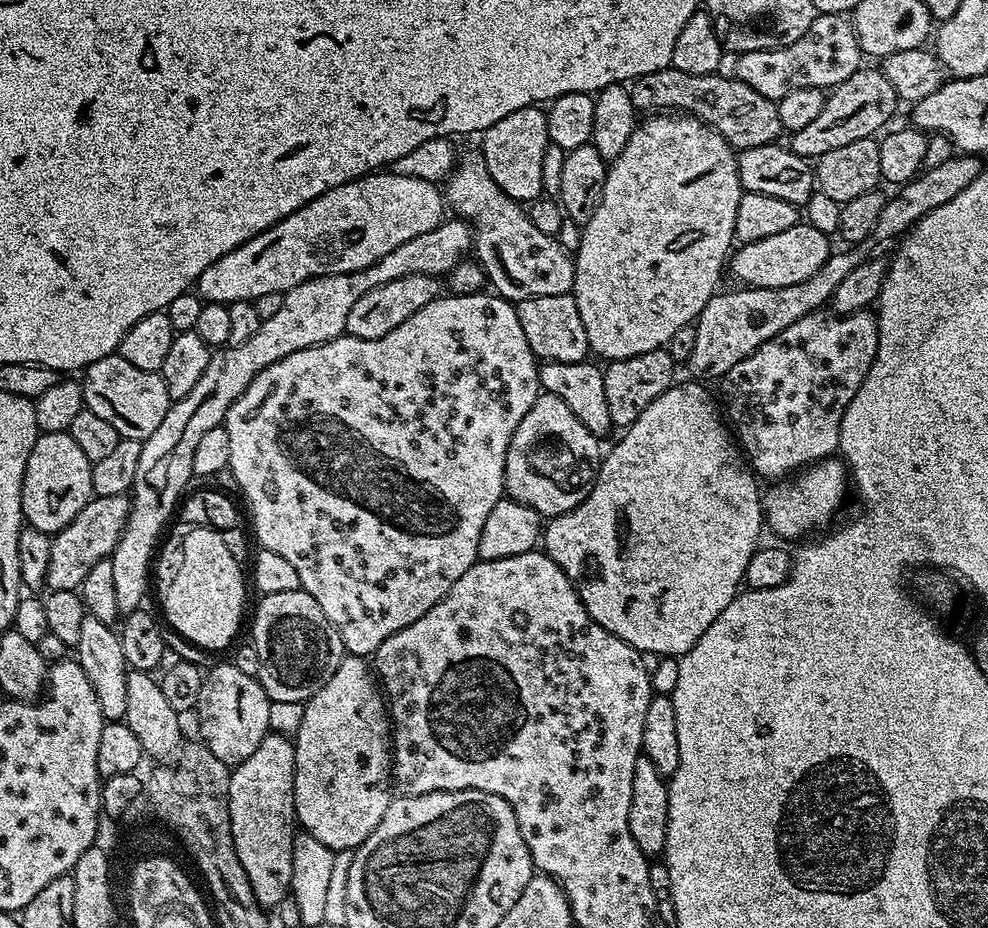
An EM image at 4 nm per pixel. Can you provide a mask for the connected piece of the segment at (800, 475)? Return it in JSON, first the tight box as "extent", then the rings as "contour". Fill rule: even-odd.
{"extent":[762,459,850,541],"contour":[[[843,459],[818,460],[807,468],[799,469],[795,474],[773,483],[769,488],[772,489],[769,492],[767,489],[762,496],[767,527],[772,527],[784,540],[799,541],[829,527],[827,524],[831,522],[832,515],[839,510],[844,495],[850,492],[850,473]]]}

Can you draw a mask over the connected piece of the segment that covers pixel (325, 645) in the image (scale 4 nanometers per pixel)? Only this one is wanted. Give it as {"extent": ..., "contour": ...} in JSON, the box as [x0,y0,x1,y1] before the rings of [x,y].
{"extent":[251,590,346,702],"contour":[[[286,590],[286,594],[270,594],[260,596],[260,605],[256,608],[256,617],[252,620],[251,643],[255,644],[260,659],[258,682],[266,690],[268,699],[278,702],[307,702],[326,682],[330,682],[330,674],[338,670],[338,666],[346,655],[344,643],[338,630],[322,614],[322,606],[310,598],[303,590]]]}

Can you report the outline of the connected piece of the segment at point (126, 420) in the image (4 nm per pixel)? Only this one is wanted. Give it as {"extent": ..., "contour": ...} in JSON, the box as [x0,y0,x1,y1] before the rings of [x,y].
{"extent":[82,354,170,440],"contour":[[[119,354],[102,358],[83,369],[82,387],[84,406],[98,414],[98,418],[110,422],[110,426],[126,440],[148,440],[150,434],[162,426],[162,418],[166,418],[170,407],[166,382],[160,373],[138,370],[138,366],[130,366],[130,362]]]}

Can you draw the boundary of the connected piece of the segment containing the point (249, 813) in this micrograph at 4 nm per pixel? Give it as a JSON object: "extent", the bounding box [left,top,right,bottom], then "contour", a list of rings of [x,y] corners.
{"extent":[228,734,298,910],"contour":[[[269,734],[254,754],[231,769],[228,809],[234,850],[253,898],[264,910],[286,900],[292,886],[292,843],[298,831],[294,798],[298,748],[292,743],[287,736]]]}

